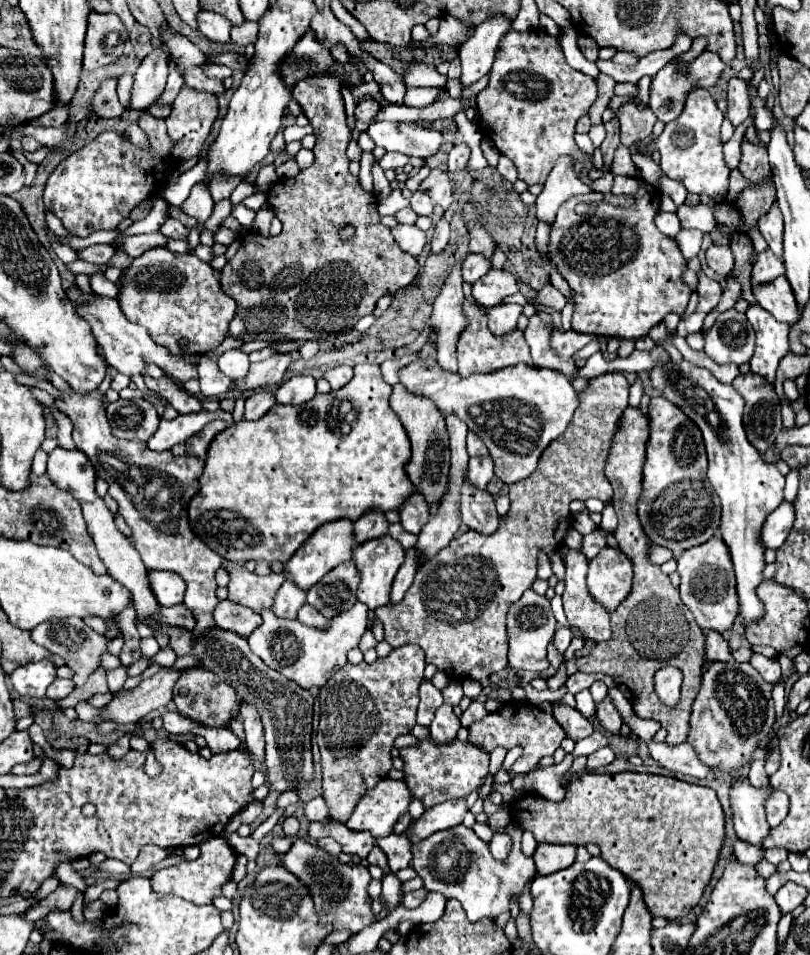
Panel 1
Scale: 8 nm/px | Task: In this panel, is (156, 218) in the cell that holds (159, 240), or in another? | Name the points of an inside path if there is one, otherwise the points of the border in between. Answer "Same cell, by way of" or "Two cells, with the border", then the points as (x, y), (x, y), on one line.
Two cells, with the border (116, 248), (116, 246), (121, 242), (121, 239), (124, 239), (125, 237), (160, 231)

